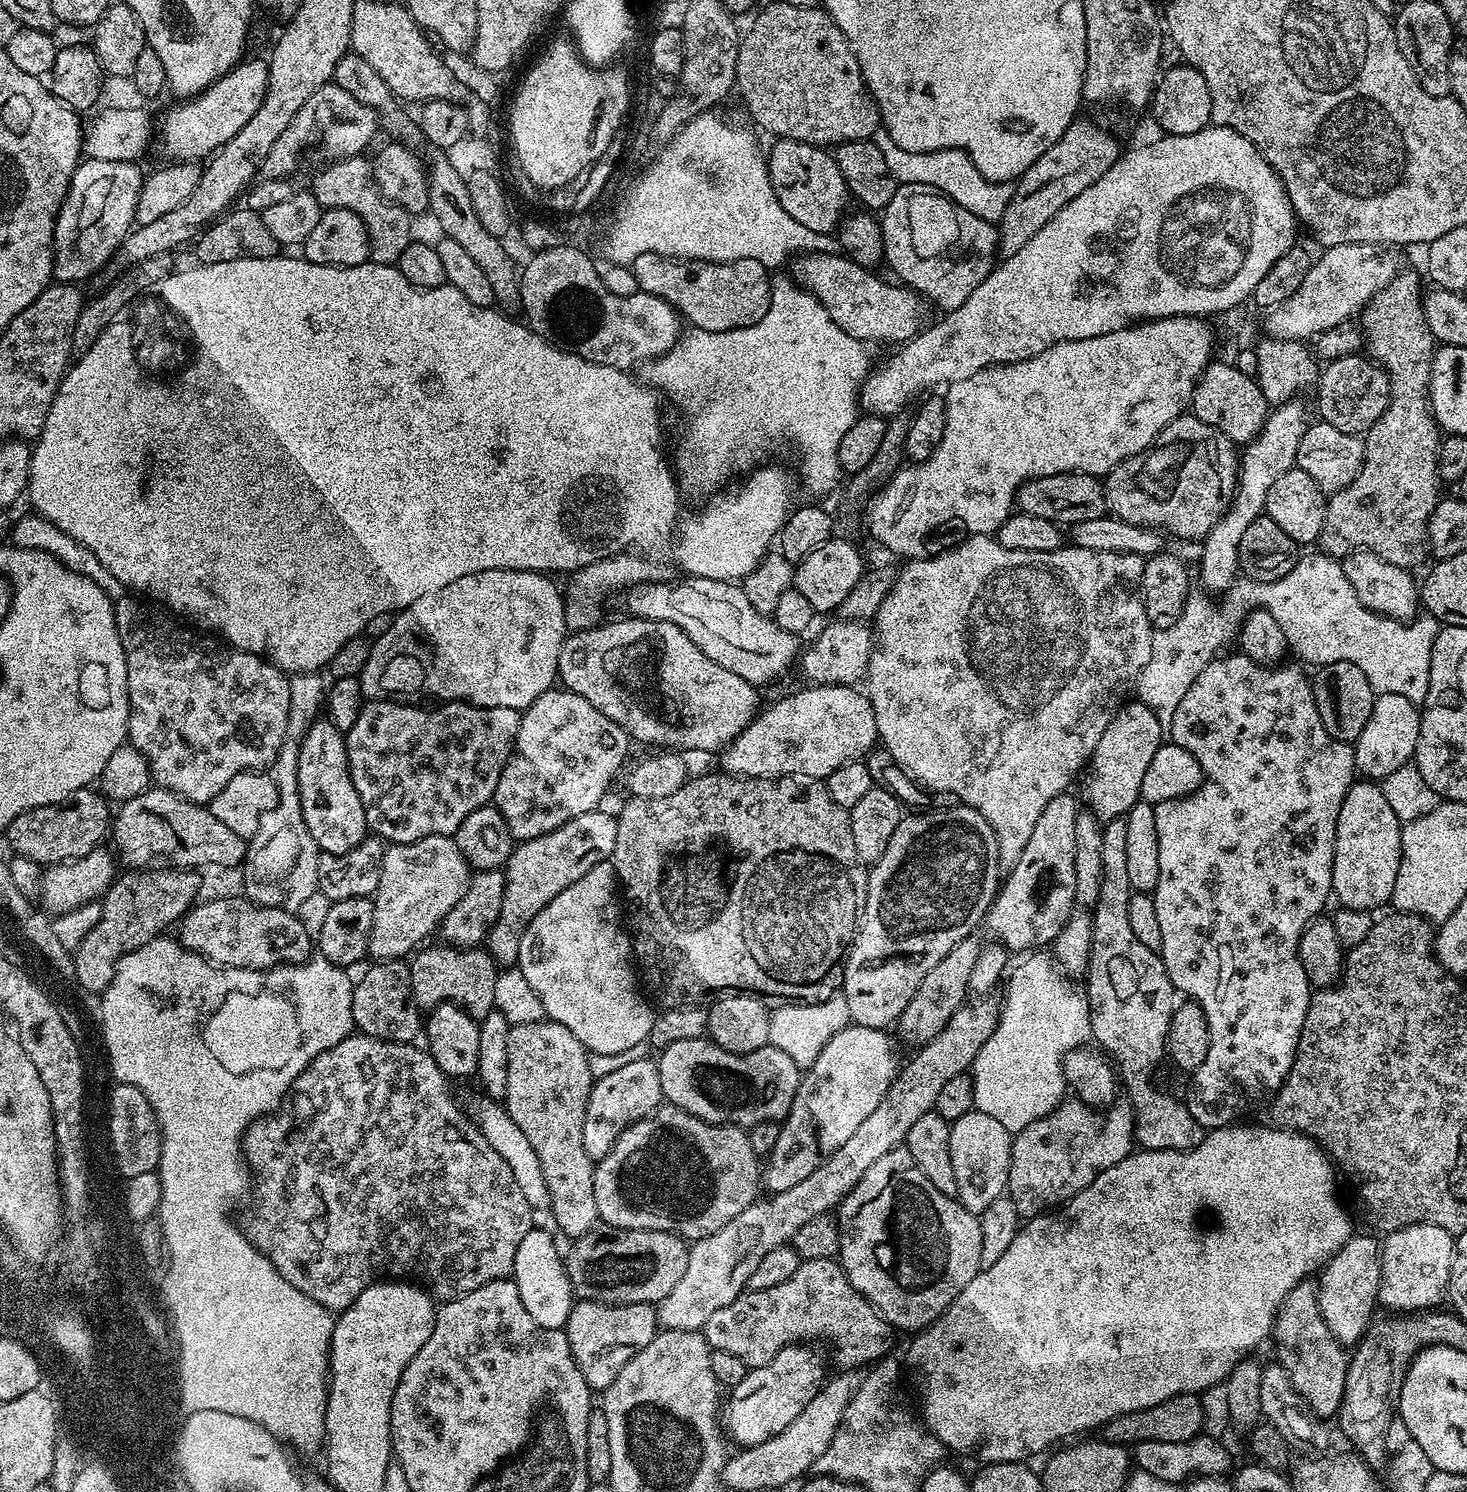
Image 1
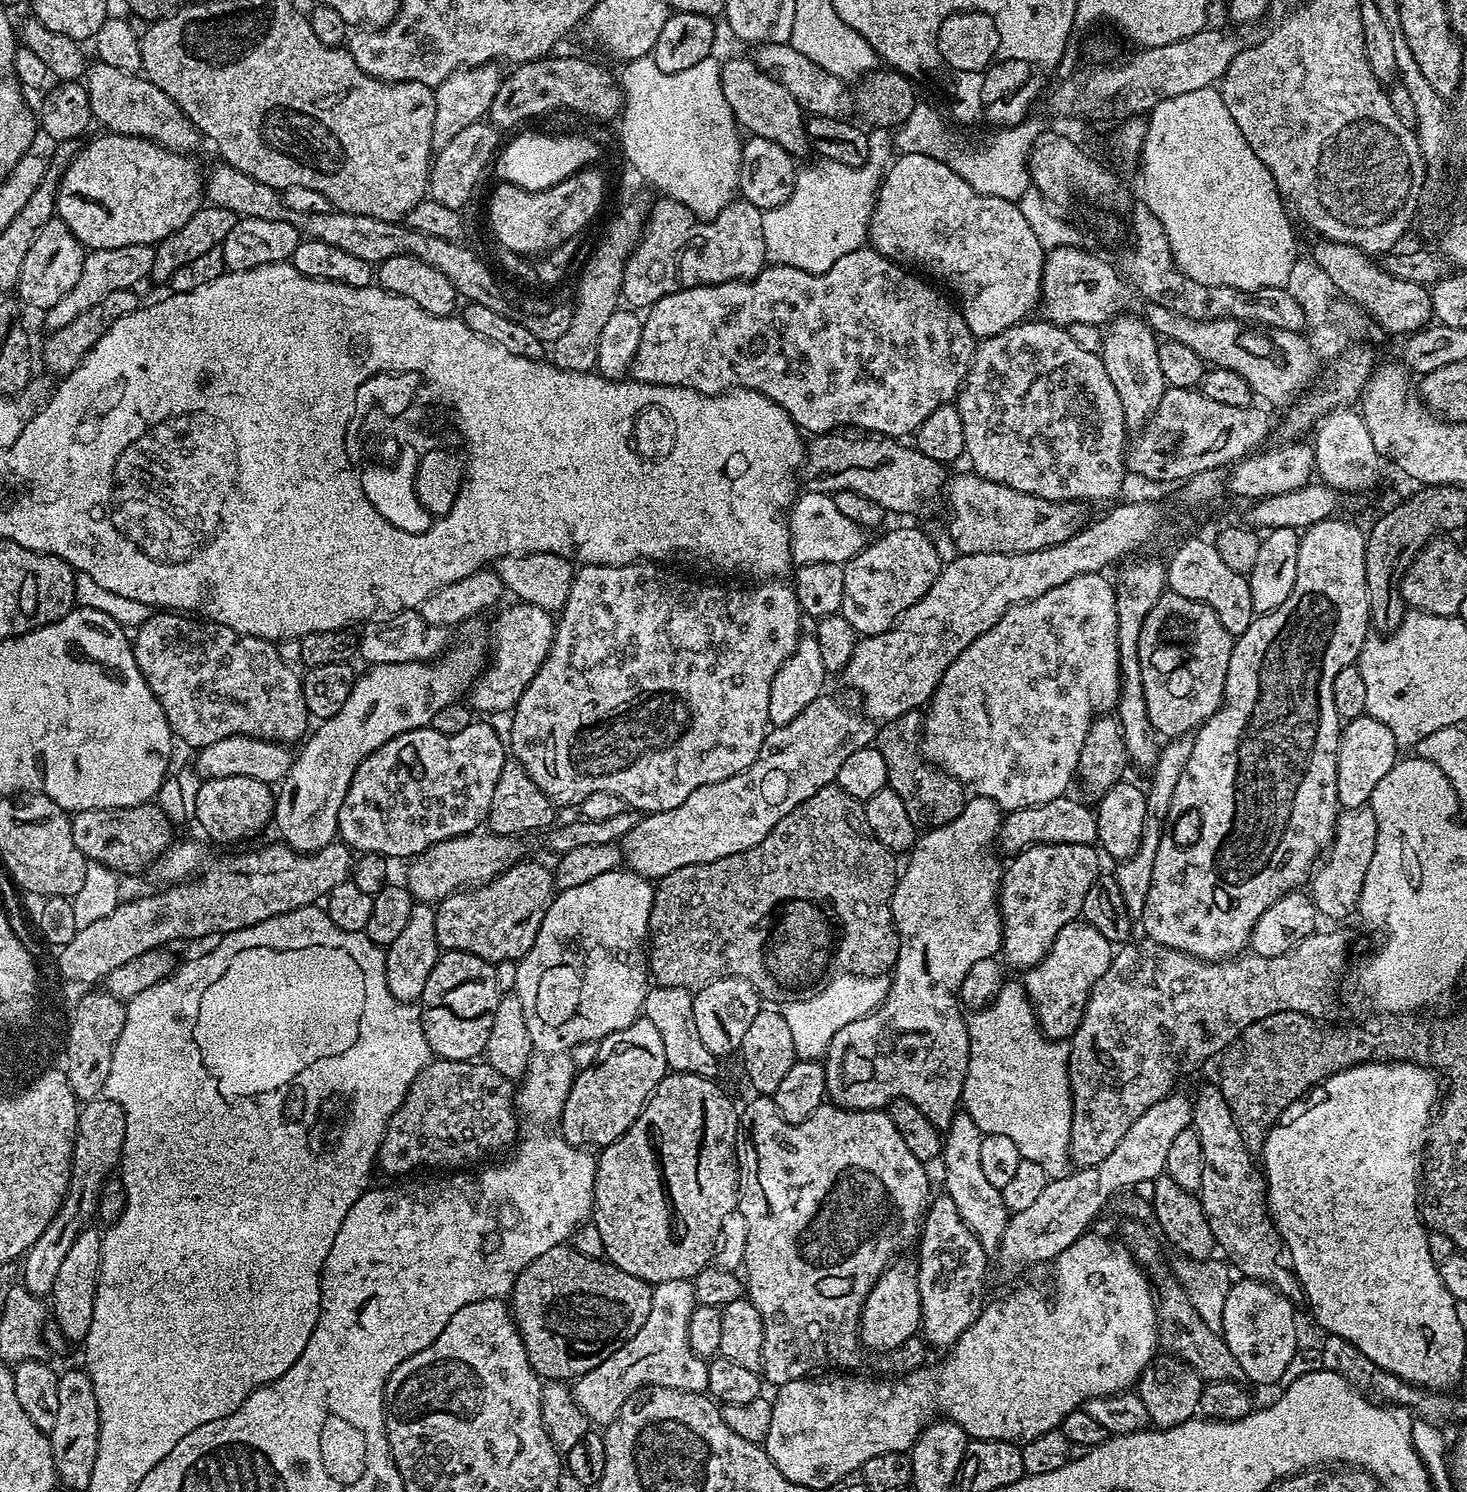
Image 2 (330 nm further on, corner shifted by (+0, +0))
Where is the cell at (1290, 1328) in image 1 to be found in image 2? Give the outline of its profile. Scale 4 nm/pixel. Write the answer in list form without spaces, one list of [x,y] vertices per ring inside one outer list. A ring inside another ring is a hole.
[[[1219,1083],[1204,1084],[1197,1090],[1192,1100],[1192,1127],[1202,1142],[1204,1159],[1198,1195],[1206,1222],[1210,1222],[1216,1239],[1216,1248],[1228,1255],[1229,1262],[1240,1271],[1241,1277],[1263,1280],[1283,1296],[1295,1297],[1300,1292],[1300,1283],[1282,1259],[1282,1241],[1272,1215],[1268,1213],[1268,1186],[1263,1171],[1257,1161],[1256,1164],[1252,1161],[1253,1153],[1244,1145],[1240,1127],[1236,1125],[1234,1114],[1230,1114]]]

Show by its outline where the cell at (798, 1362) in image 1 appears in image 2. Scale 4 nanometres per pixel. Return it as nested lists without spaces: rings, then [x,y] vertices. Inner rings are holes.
[[[904,1259],[893,1260],[880,1273],[876,1285],[866,1298],[864,1311],[860,1314],[858,1340],[872,1352],[892,1352],[902,1347],[915,1332],[917,1335],[921,1331],[922,1302],[918,1294],[918,1266],[915,1259]]]

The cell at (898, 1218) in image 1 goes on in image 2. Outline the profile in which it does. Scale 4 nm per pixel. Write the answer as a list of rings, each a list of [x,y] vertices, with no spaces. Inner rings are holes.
[[[759,1094],[751,1097],[753,1100],[749,1102],[738,1116],[738,1128],[742,1133],[742,1147],[738,1152],[738,1175],[740,1178],[740,1194],[738,1197],[738,1213],[746,1220],[746,1228],[742,1231],[742,1238],[744,1238],[744,1271],[743,1275],[747,1279],[746,1296],[751,1300],[752,1305],[758,1310],[762,1318],[762,1326],[764,1327],[764,1341],[762,1342],[762,1358],[764,1359],[762,1365],[762,1376],[765,1381],[768,1380],[772,1386],[779,1386],[786,1382],[794,1382],[795,1380],[802,1380],[811,1377],[813,1374],[819,1373],[821,1370],[852,1370],[856,1364],[856,1348],[854,1343],[854,1326],[859,1325],[860,1314],[864,1311],[864,1303],[870,1294],[870,1290],[876,1285],[877,1278],[880,1273],[901,1255],[903,1248],[908,1248],[917,1243],[920,1239],[920,1229],[924,1223],[924,1213],[928,1211],[930,1203],[930,1195],[928,1196],[928,1172],[925,1161],[914,1158],[914,1154],[910,1154],[910,1149],[906,1147],[906,1142],[902,1142],[902,1138],[898,1135],[898,1130],[894,1126],[894,1122],[890,1122],[887,1111],[884,1110],[869,1110],[867,1112],[858,1112],[855,1108],[842,1108],[831,1102],[825,1102],[820,1105],[818,1110],[814,1110],[814,1114],[810,1114],[810,1118],[806,1118],[806,1122],[801,1124],[791,1124],[782,1119],[776,1112],[776,1103],[772,1101],[771,1096],[762,1096]]]

